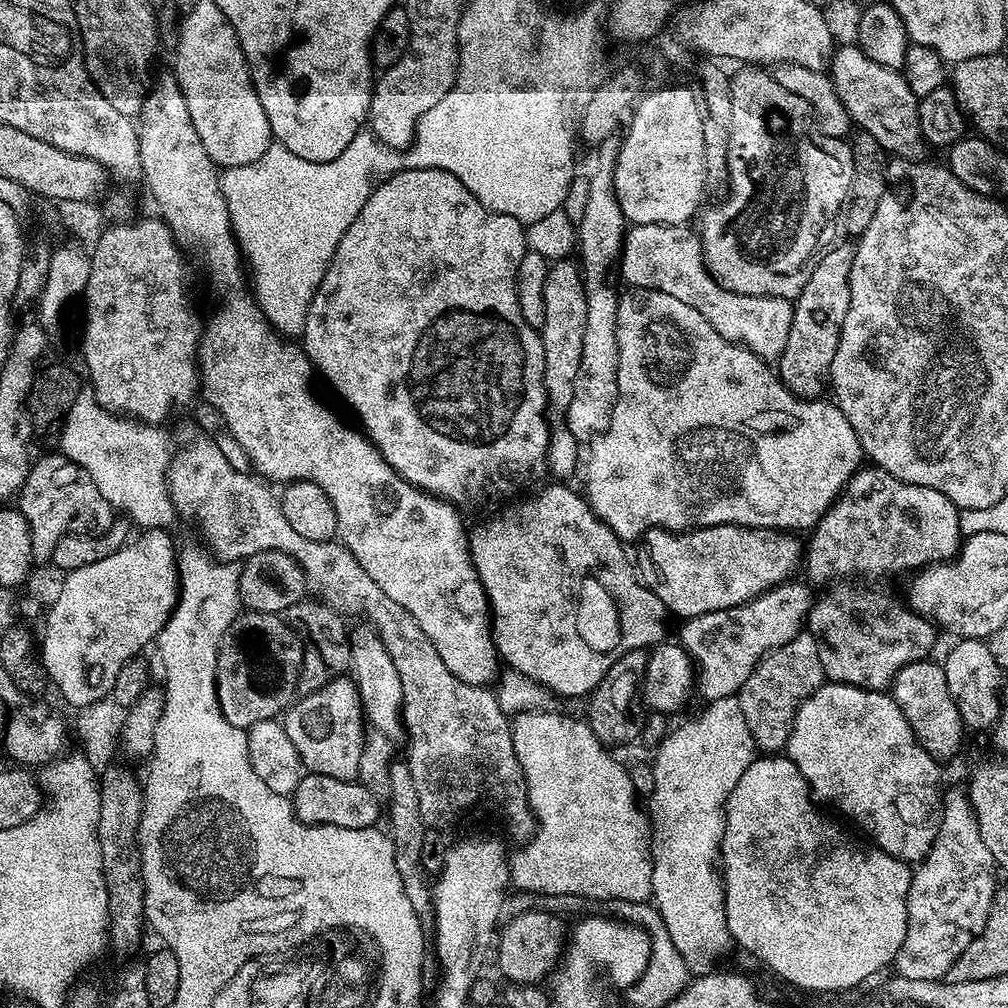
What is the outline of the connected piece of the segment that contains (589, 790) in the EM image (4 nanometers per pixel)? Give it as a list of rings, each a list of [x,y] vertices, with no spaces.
[[[555,710],[546,712],[520,712],[517,713],[512,725],[512,741],[519,765],[522,766],[523,778],[527,786],[528,804],[536,817],[537,829],[529,841],[521,848],[522,852],[509,859],[509,879],[513,887],[520,888],[534,894],[546,896],[582,896],[592,900],[601,900],[607,904],[610,901],[644,902],[647,903],[653,892],[653,862],[651,855],[652,830],[651,821],[643,807],[638,806],[638,793],[633,788],[629,769],[622,766],[609,752],[611,752],[583,719],[576,719],[564,714],[558,714]]]

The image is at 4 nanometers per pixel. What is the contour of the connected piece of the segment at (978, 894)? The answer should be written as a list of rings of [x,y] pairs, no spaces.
[[[949,787],[944,793],[944,810],[932,848],[912,873],[906,898],[906,938],[894,961],[895,975],[927,980],[947,977],[962,950],[986,926],[998,887],[996,876],[996,859],[986,842],[982,842],[982,830],[978,830],[978,818],[967,791]]]

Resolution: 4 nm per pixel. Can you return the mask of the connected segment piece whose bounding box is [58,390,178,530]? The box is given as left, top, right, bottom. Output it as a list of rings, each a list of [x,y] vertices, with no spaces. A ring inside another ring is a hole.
[[[84,390],[58,433],[59,451],[84,468],[94,486],[98,486],[102,498],[106,498],[113,509],[120,511],[121,508],[125,512],[121,513],[135,527],[137,524],[137,529],[168,530],[178,513],[168,497],[168,467],[174,444],[168,441],[164,430],[108,412],[91,391]]]

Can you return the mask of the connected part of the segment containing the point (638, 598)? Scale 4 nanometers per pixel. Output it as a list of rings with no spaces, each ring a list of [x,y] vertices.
[[[552,483],[556,484],[542,489],[537,496],[525,495],[523,498],[493,511],[496,513],[489,520],[482,521],[476,529],[471,529],[468,532],[468,549],[474,570],[488,595],[488,607],[492,613],[492,640],[496,644],[497,657],[507,667],[521,672],[523,676],[530,678],[540,687],[547,688],[553,697],[581,696],[584,698],[600,685],[602,678],[610,670],[610,666],[614,666],[614,662],[618,658],[622,658],[622,654],[633,652],[639,648],[648,650],[661,643],[667,637],[664,635],[668,632],[670,613],[651,588],[641,581],[630,556],[624,553],[625,545],[610,530],[610,526],[606,526],[596,517],[594,510],[588,505],[587,499],[581,493],[579,496],[574,489],[567,488],[564,485],[567,483]]]

